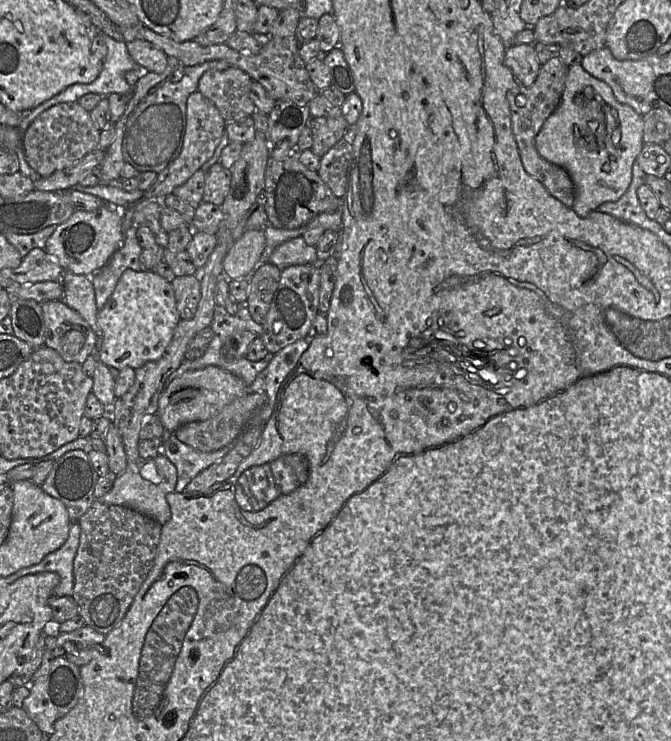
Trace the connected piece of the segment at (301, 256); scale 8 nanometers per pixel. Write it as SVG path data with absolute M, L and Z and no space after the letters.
M298 236L279 245L271 254L269 263L283 270L293 265L321 262L317 259L316 246L308 245L303 236Z

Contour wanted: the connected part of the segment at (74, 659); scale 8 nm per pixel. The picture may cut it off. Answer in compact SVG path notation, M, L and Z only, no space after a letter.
M88 626L71 632L60 633L56 644L65 651L64 657L78 667L90 662L93 654L100 648L105 635Z

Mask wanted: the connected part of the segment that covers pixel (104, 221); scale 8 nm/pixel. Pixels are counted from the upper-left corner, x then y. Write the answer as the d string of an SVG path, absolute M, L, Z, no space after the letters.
M103 205L95 211L74 211L67 221L56 227L44 250L56 258L65 271L91 276L122 248L124 236L118 208L117 205Z

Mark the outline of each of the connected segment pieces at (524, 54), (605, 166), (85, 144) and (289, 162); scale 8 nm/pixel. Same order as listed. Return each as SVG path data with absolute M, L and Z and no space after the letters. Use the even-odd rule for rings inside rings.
M519 44L507 48L505 65L511 70L515 81L530 87L536 80L541 64L533 44Z
M577 64L568 67L561 101L537 134L535 147L543 159L567 171L574 185L574 204L571 209L579 217L586 217L600 205L619 200L627 191L632 180L633 164L644 145L643 132L643 116L630 106L619 103L608 84Z
M78 102L60 103L50 107L31 123L24 134L25 159L41 177L73 166L98 147L101 130L92 121L90 112Z
M296 151L284 160L268 159L263 198L270 225L279 229L299 228L323 212L342 207L342 198L333 194L317 171L308 169L299 161Z

